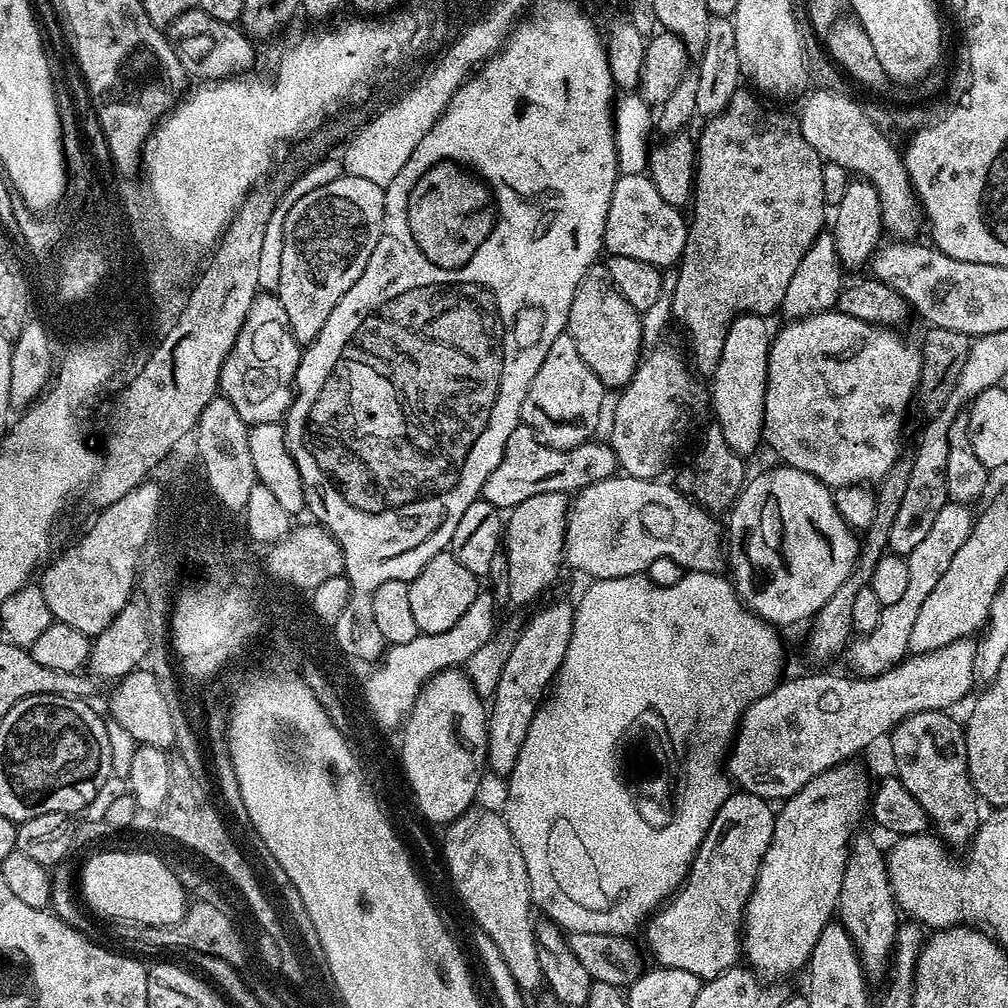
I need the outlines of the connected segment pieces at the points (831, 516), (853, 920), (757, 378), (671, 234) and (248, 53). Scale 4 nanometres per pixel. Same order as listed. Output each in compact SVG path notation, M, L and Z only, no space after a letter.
M775 466L769 472L760 472L756 477L749 479L744 487L740 489L739 496L732 502L732 507L727 513L728 524L726 520L726 564L732 573L730 579L735 587L737 596L744 601L744 607L749 608L751 612L765 620L766 623L773 626L781 626L780 624L796 624L799 620L805 622L811 621L816 612L822 609L834 595L834 590L841 586L842 582L847 580L847 576L851 574L852 569L856 565L859 558L861 541L858 539L857 533L842 518L842 514L836 505L836 497L833 489L823 484L818 478L814 478L810 474L806 474L797 468L787 466Z
M857 834L852 837L852 843L848 846L848 861L842 878L838 920L854 942L856 953L860 956L860 965L864 967L865 977L872 982L883 981L888 975L892 962L892 950L896 947L896 930L902 923L902 916L898 911L898 905L888 881L888 862L885 849L883 847L880 849L872 836Z
M741 313L728 328L726 342L723 343L722 355L718 360L710 383L712 383L712 406L718 418L718 426L723 431L727 445L735 453L745 458L751 457L756 448L761 447L764 433L765 386L768 382L768 345L771 344L771 331L768 332L765 317L752 313Z
M645 173L619 175L611 195L604 226L604 248L609 255L637 258L659 268L673 267L683 256L687 221L683 213L664 202Z
M198 6L174 18L174 22L166 29L166 35L175 42L174 47L185 73L189 77L197 76L195 79L200 82L223 80L233 74L247 73L251 69L248 67L256 60L256 52L252 49L253 41L243 27L218 22L218 18L210 18L210 14L206 14Z

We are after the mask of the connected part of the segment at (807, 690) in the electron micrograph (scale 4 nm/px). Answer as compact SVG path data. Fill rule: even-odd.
M972 638L955 640L933 652L912 654L900 661L890 672L880 676L853 678L831 676L826 670L816 670L813 676L785 679L765 696L753 702L740 718L734 743L726 757L726 771L737 789L749 792L769 802L783 802L798 794L806 782L835 764L851 761L863 748L868 748L879 736L887 737L906 716L916 712L951 709L951 704L964 700L972 683L977 683L975 654L977 641Z

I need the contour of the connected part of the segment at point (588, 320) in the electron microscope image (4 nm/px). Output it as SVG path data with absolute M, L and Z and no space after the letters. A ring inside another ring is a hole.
M589 273L579 284L571 302L566 330L574 338L579 356L604 386L618 390L629 383L642 356L641 315L618 294L605 275L597 274Z

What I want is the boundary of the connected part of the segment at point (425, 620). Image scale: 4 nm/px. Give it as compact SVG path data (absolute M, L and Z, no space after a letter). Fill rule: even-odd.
M451 551L439 552L422 570L408 581L410 590L410 611L414 614L417 629L424 634L442 634L442 630L450 630L466 610L470 610L470 602L474 602L478 591L478 578L458 562Z

